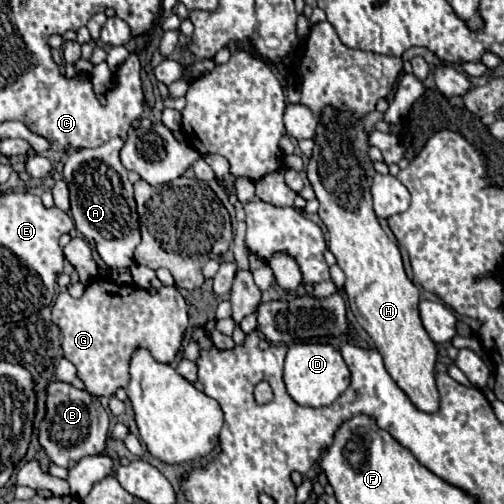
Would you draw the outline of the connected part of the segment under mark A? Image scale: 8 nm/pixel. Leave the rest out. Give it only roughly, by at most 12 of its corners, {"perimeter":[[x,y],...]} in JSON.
{"perimeter":[[123,140],[71,152],[75,228],[109,268],[141,242]]}

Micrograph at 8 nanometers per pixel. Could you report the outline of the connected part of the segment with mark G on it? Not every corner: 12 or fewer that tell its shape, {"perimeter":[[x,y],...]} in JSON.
{"perimeter":[[91,280],[51,322],[95,396],[135,350],[173,362],[189,326],[175,286]]}

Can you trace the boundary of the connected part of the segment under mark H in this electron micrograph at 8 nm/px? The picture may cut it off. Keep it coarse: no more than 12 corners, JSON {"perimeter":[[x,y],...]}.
{"perimeter":[[325,106],[307,178],[357,322],[439,408],[419,290],[383,232],[363,118]]}

